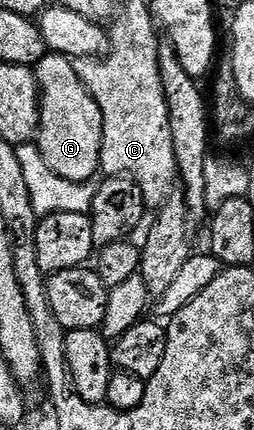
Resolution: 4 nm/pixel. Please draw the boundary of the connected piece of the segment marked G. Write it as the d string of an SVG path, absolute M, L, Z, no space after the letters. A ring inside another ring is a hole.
M46 54L34 65L34 71L36 87L40 89L40 127L36 129L34 143L39 148L46 166L50 166L50 170L54 170L54 174L58 174L70 182L87 184L93 179L92 175L100 172L100 155L104 137L102 110L98 106L98 102L86 90L82 78L78 78L69 57Z

